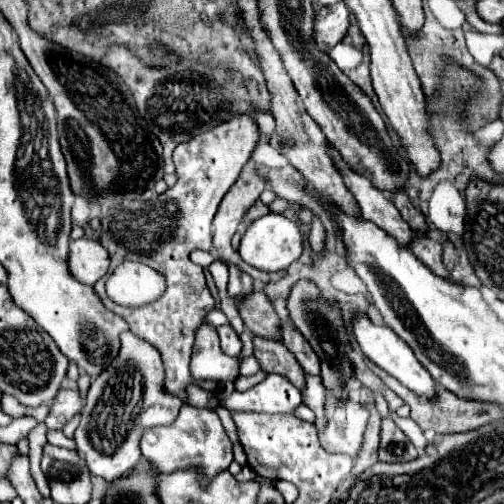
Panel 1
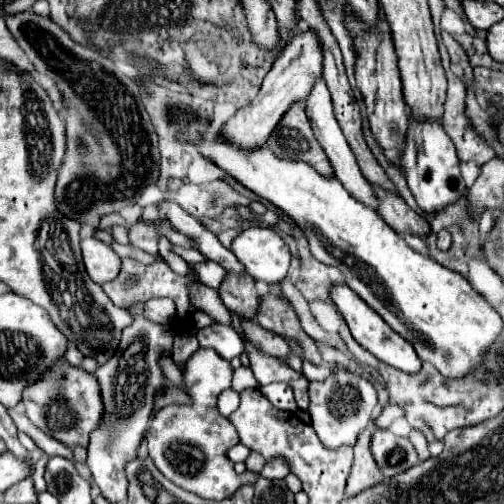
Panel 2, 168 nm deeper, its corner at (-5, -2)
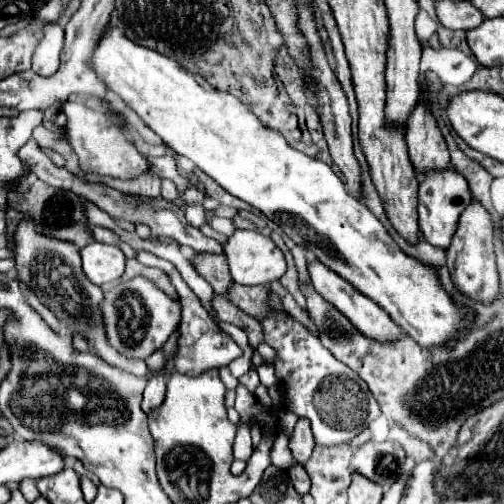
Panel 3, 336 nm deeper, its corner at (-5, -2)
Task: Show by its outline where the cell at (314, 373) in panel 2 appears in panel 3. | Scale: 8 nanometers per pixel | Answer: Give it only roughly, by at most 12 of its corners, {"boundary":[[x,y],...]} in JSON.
{"boundary":[[273,364],[255,367],[260,382],[267,388],[278,383]]}

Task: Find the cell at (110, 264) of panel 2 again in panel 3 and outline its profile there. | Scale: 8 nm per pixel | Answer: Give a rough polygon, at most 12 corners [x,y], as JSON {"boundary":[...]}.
{"boundary":[[119,246],[81,248],[83,272],[97,286],[117,282],[125,270]]}

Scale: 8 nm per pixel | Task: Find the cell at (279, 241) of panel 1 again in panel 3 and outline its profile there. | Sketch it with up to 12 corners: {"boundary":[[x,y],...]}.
{"boundary":[[235,230],[225,244],[235,284],[269,284],[287,272],[269,236]]}

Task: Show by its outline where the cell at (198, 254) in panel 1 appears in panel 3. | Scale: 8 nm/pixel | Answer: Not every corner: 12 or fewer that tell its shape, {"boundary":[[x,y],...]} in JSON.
{"boundary":[[95,226],[93,239],[107,244],[115,243],[112,230]]}

